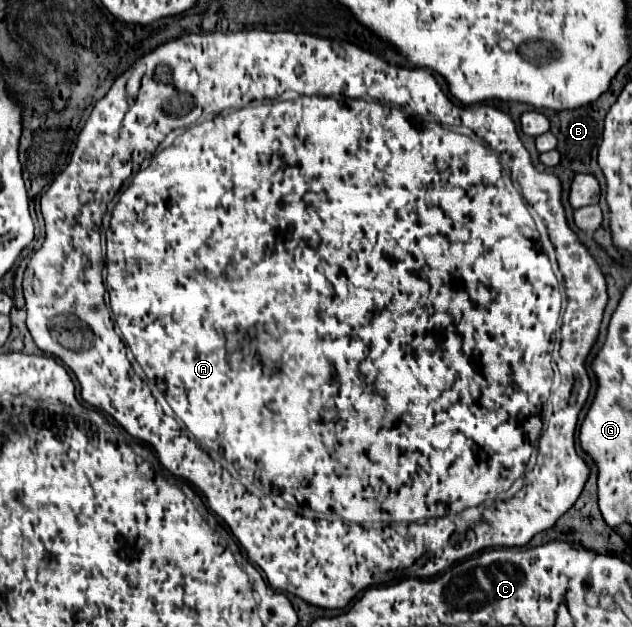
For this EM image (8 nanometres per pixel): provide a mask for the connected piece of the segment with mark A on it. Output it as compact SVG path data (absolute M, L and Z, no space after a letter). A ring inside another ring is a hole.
M239 31L239 32L213 32L213 33L210 33L210 35L184 35L184 37L178 37L178 39L174 39L174 41L168 41L168 43L162 43L162 45L158 45L158 47L156 47L156 49L154 49L154 51L152 51L152 53L150 53L150 57L148 57L148 55L146 55L146 57L144 57L144 59L140 59L140 61L138 61L138 63L140 63L140 65L142 65L142 69L140 69L140 75L138 75L138 79L136 79L136 83L134 83L134 85L132 85L132 89L134 89L134 91L132 91L132 97L124 97L124 89L128 89L128 83L130 83L130 73L124 73L124 75L122 75L122 77L118 77L118 79L116 79L116 81L114 81L114 85L112 85L112 87L110 87L110 91L108 91L108 93L106 93L106 97L102 97L102 99L100 99L100 101L98 101L98 103L96 103L96 105L94 105L94 109L92 109L92 115L90 115L90 119L88 119L88 121L86 121L86 125L84 125L84 129L82 129L82 133L80 133L80 137L78 137L78 143L76 143L76 149L74 149L74 153L72 153L72 157L70 157L70 163L68 163L68 165L66 165L66 169L64 169L64 171L62 171L62 173L60 173L60 175L58 175L58 177L56 177L56 179L54 179L54 183L52 183L52 185L50 185L50 189L48 189L48 191L46 191L46 193L44 193L44 197L42 197L42 199L40 199L40 205L42 205L42 215L44 215L44 221L46 221L46 239L44 239L44 245L42 245L42 247L40 247L40 249L38 249L38 251L34 251L34 253L32 253L32 255L30 255L30 261L28 261L28 267L26 267L26 271L24 271L24 297L26 297L26 310L27 310L27 319L26 319L26 325L27 325L27 328L28 328L28 331L30 331L30 335L32 335L32 338L33 338L33 341L34 341L34 343L36 343L36 345L37 345L37 347L38 347L38 348L39 348L39 349L40 349L40 350L41 350L41 351L43 351L43 352L44 352L44 353L47 353L47 354L50 354L50 355L54 355L54 357L60 357L60 359L62 359L62 361L64 361L64 363L66 363L66 365L68 365L68 367L70 367L70 369L72 369L72 371L74 371L74 375L76 375L76 379L78 379L78 381L80 381L80 389L81 389L81 391L80 391L80 395L81 395L81 397L82 397L82 399L84 399L84 401L86 401L86 403L88 403L88 405L92 405L92 407L96 407L96 409L100 409L100 411L106 411L106 413L108 413L108 415L112 415L112 417L114 417L114 419L116 419L116 421L118 421L118 423L120 423L120 425L122 425L122 427L124 427L124 429L126 429L126 432L127 432L127 433L128 433L128 434L130 434L130 435L131 435L131 436L132 436L132 437L134 437L134 438L135 438L135 439L137 439L137 440L139 440L139 441L142 441L142 442L146 442L146 443L150 443L150 445L152 445L152 447L154 447L154 449L156 449L156 453L158 453L158 457L160 457L160 461L162 461L162 465L164 465L164 467L166 467L166 469L168 469L168 471L170 471L170 473L174 473L174 475L178 475L178 477L182 477L182 479L186 479L186 481L190 481L190 483L194 483L194 485L196 485L196 487L198 487L198 489L200 489L200 491L202 491L202 493L204 493L204 495L206 495L206 499L208 499L208 505L210 505L210 509L212 509L212 511L214 511L214 513L216 513L216 515L218 515L218 517L220 517L220 519L222 519L222 521L224 521L224 523L226 523L226 525L228 525L228 527L230 527L230 529L232 529L232 533L234 533L234 537L236 537L236 539L238 539L238 541L240 541L240 545L242 545L242 547L244 547L244 549L246 549L246 553L248 553L248 559L250 559L250 561L252 561L252 563L256 563L256 565L258 565L258 567L260 567L260 569L262 569L262 571L264 571L264 573L266 573L266 577L268 577L268 583L270 583L270 585L272 585L272 587L274 587L274 589L278 589L278 591L286 591L286 593L294 593L294 595L298 595L298 597L300 597L300 599L304 599L304 601L306 601L306 603L310 603L310 605L316 605L316 607L324 607L324 609L344 609L344 607L348 607L348 605L350 605L350 601L352 601L352 599L354 599L354 597L356 597L356 595L358 595L358 593L362 593L362 591L364 591L364 589L368 589L368 587L372 587L372 585L392 585L392 581L402 581L402 579L404 579L404 577L420 577L420 579L424 579L424 577L432 577L432 575L436 575L436 573L440 573L440 571L444 571L444 569L448 569L448 567L450 567L450 565L454 565L454 563L456 563L456 561L460 561L460 559L466 559L466 557L470 557L470 555L474 555L474 553L478 553L478 551L482 551L482 549L488 549L488 547L522 547L522 545L526 545L526 543L528 543L528 541L530 541L530 539L532 539L532 537L534 537L534 535L536 535L536 533L540 533L540 531L546 531L546 529L550 529L550 527L552 527L552 525L554 525L554 523L556 523L556 521L558 521L558 517L560 517L560 515L564 515L564 513L566 513L566 511L568 511L568 509L570 509L570 507L572 507L572 505L574 505L574 501L576 501L576 499L578 499L578 495L580 495L580 493L582 493L582 489L584 489L584 483L586 483L586 481L588 481L588 477L590 477L590 465L588 465L588 463L586 463L586 461L584 461L584 457L582 457L582 455L578 455L578 451L576 451L576 443L574 443L574 435L575 435L575 433L576 433L576 427L577 427L577 422L578 422L578 413L580 413L580 411L582 411L582 407L584 407L584 403L586 403L586 399L588 399L588 395L590 395L590 377L588 377L588 371L586 371L586 357L588 357L588 353L590 353L590 349L592 349L592 347L594 347L594 343L596 343L596 339L598 339L598 329L600 329L600 323L602 323L602 313L604 313L604 307L606 307L606 301L608 301L608 295L606 295L606 281L604 281L604 275L602 275L602 271L600 271L600 267L598 267L598 265L596 265L596 261L594 261L594 259L592 259L592 255L590 255L590 253L588 253L588 251L586 251L586 247L584 247L584 245L582 245L582 243L580 243L580 241L578 241L578 237L576 237L576 233L574 233L574 231L572 231L572 229L570 229L570 227L568 227L568 221L566 221L566 213L564 213L564 207L562 207L562 203L560 203L560 191L562 191L562 187L560 187L560 181L558 181L558 177L556 177L556 175L554 175L554 173L552 173L552 172L550 172L550 171L536 171L536 169L534 169L534 165L532 165L532 163L530 163L530 155L528 155L528 151L526 151L526 147L524 147L524 145L522 145L522 141L520 141L520 137L518 137L518 133L516 133L516 127L514 127L514 121L512 121L512 119L510 119L510 115L508 115L508 113L504 113L504 111L500 111L500 109L496 109L496 107L488 107L488 105L480 105L480 107L458 107L458 105L452 105L452 101L450 101L450 99L448 99L448 97L446 97L446 95L444 95L444 93L442 93L442 89L440 89L440 87L438 87L438 83L436 83L436 79L434 79L434 75L432 75L432 73L430 73L430 71L428 71L428 69L412 69L412 67L396 67L396 65L390 65L390 63L386 63L386 61L384 61L384 59L380 59L380 57L376 57L376 55L372 55L372 53L368 53L368 51L362 51L362 49L360 49L360 47L356 47L356 45L352 45L352 43L349 43L349 42L346 42L346 41L332 41L332 39L322 39L322 37L314 37L314 35L304 35L304 33L292 33L292 31L280 31L280 33L270 33L270 31ZM474 109L484 109L484 119L486 119L486 121L480 121L480 119L476 119L476 113L474 113ZM456 127L460 127L460 129L462 129L462 127L466 127L466 129L468 129L468 131L470 131L470 133L474 133L474 137L468 137L468 135L464 135L464 133L456 133L456 131L452 131L452 129L456 129ZM170 133L182 133L182 135L176 135L176 139L174 139L174 141L172 141L172 143L170 143L170 145L168 145L168 147L164 147L164 149L162 149L162 153L160 153L160 151L158 151L158 147L160 147L160 143L162 143L162 141L164 141L164 139L166 139L166 135L170 135ZM124 181L128 181L128 187L126 187L126 189L124 189L124 191L122 191L122 197L120 197L120 201L118 201L118 205L116 205L116 209L114 209L114 213L112 213L112 221L110 221L110 229L108 229L108 233L106 233L106 267L108 267L108 277L106 277L106 278L105 278L105 279L104 279L104 281L102 281L102 267L104 267L104 253L102 253L102 243L100 243L100 217L102 217L102 215L104 215L104 213L106 213L106 203L110 203L110 201L112 201L112 199L114 199L114 195L116 195L116 193L118 193L118 191L120 191L120 185L124 185ZM528 205L530 205L530 207L532 207L532 209L534 209L534 211L536 211L536 213L538 213L538 215L540 215L540 217L542 217L542 220L541 220L541 226L546 226L546 227L548 227L548 235L550 235L550 241L552 241L552 243L554 243L554 247L556 247L556 261L558 261L558 265L560 265L560 271L562 271L562 275L564 275L564 283L566 283L566 294L563 294L563 302L562 302L562 308L561 308L561 313L560 313L560 301L562 301L562 293L560 293L560 287L558 287L558 279L556 279L556 275L554 275L554 271L552 271L552 267L550 267L550 261L548 261L548 255L546 255L546 253L544 253L544 249L542 249L542 245L540 245L540 241L538 241L538 237L539 237L539 232L538 232L538 231L536 231L536 230L537 230L537 228L538 228L538 227L537 227L537 225L536 225L536 224L537 224L537 223L536 223L536 221L535 221L535 217L534 217L534 214L533 214L533 213L531 213L531 212L530 212L530 210L529 210L529 206L528 206ZM104 283L106 283L106 284L105 284L105 286L106 286L106 287L108 287L108 293L110 293L110 307L109 307L109 309L110 309L110 311L94 311L94 307L100 307L100 309L102 309L102 307L104 307ZM556 340L557 340L557 342L558 342L558 344L559 344L559 347L560 347L560 349L559 349L559 350L560 350L560 357L558 357L558 361L556 361L556 364L555 364L555 365L554 365L554 366L555 366L555 367L554 367L554 366L553 366L553 364L552 364L552 353L553 353L553 350L554 350L554 348L555 348L555 341L556 341ZM521 477L523 477L523 478L524 478L524 485L523 485L523 486L524 486L524 487L522 487L522 489L520 489L520 491L518 491L518 493L516 493L516 497L514 497L514 499L508 499L508 501L496 501L496 499L498 499L498 497L500 497L500 495L502 495L502 493L506 493L506 491L508 491L508 489L510 489L510 487L512 487L512 483L514 483L514 481L516 481L516 479L520 479L520 478L521 478ZM482 503L490 503L490 517L494 517L494 525L490 525L490 527L486 527L486 531L480 531L480 533L478 533L478 531L472 531L472 529L466 529L466 527L458 527L458 523L456 523L456 517L460 517L460 513L462 513L462 511L466 511L466 509L470 509L470 507L478 507L478 505L482 505Z

